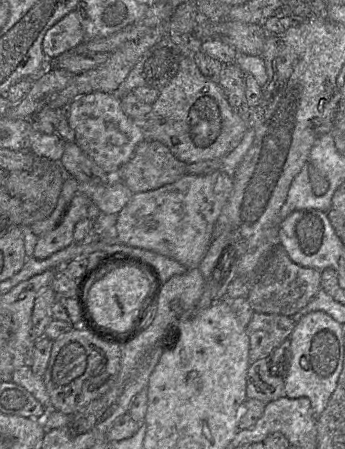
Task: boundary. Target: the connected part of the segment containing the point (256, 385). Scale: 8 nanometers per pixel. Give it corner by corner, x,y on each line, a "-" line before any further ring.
271,355
250,363
247,373
248,399
269,403
285,396
285,377
270,369

